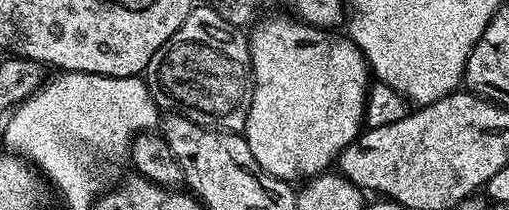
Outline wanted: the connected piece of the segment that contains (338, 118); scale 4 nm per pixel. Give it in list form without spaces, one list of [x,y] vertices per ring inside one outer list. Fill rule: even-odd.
[[[294,16],[288,18],[266,18],[263,17],[257,21],[249,31],[248,41],[250,44],[250,73],[252,75],[252,100],[248,108],[248,120],[244,137],[248,148],[252,148],[252,156],[256,156],[256,164],[264,168],[272,176],[276,176],[281,182],[297,183],[297,178],[309,180],[315,176],[321,175],[321,170],[326,170],[335,165],[336,159],[342,153],[348,144],[352,144],[354,139],[362,133],[364,129],[364,115],[366,112],[366,91],[372,82],[372,75],[369,66],[366,64],[366,58],[362,55],[362,50],[356,43],[350,41],[349,37],[338,35],[338,32],[321,30],[315,26],[310,26],[306,22],[301,22]]]

